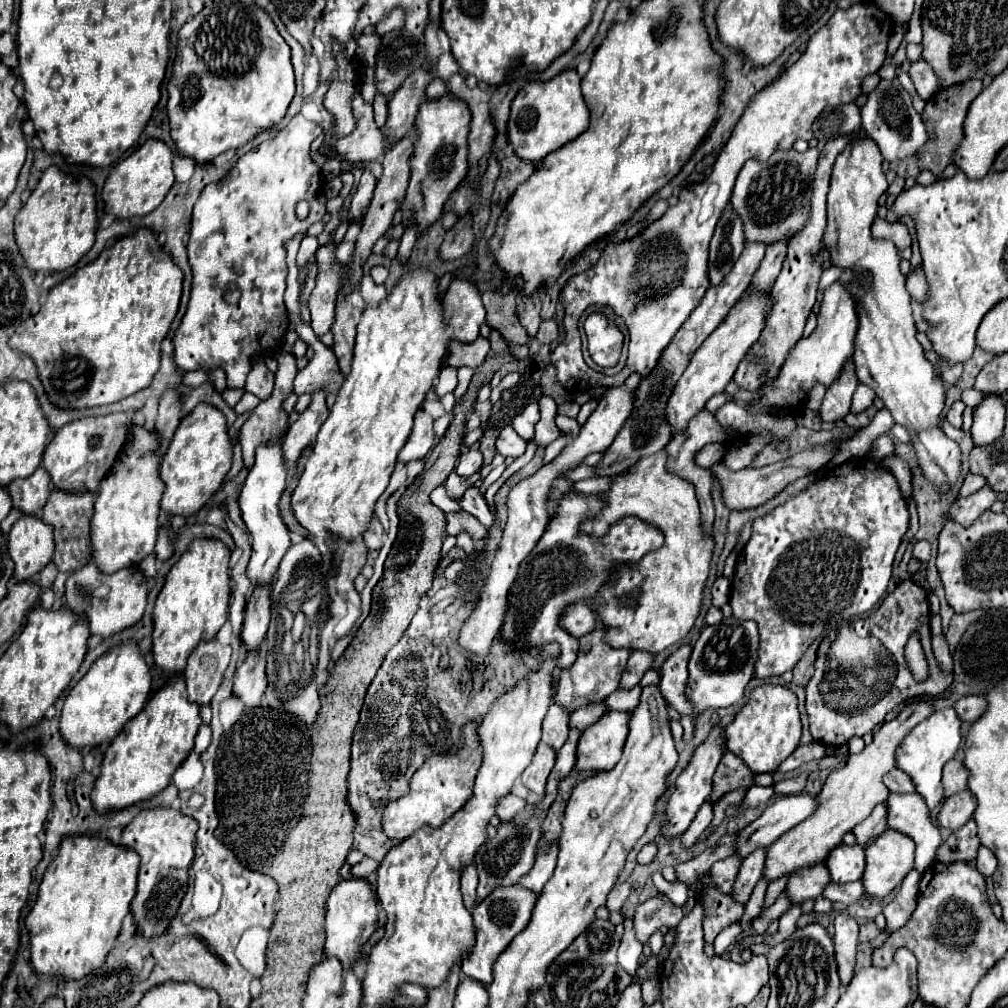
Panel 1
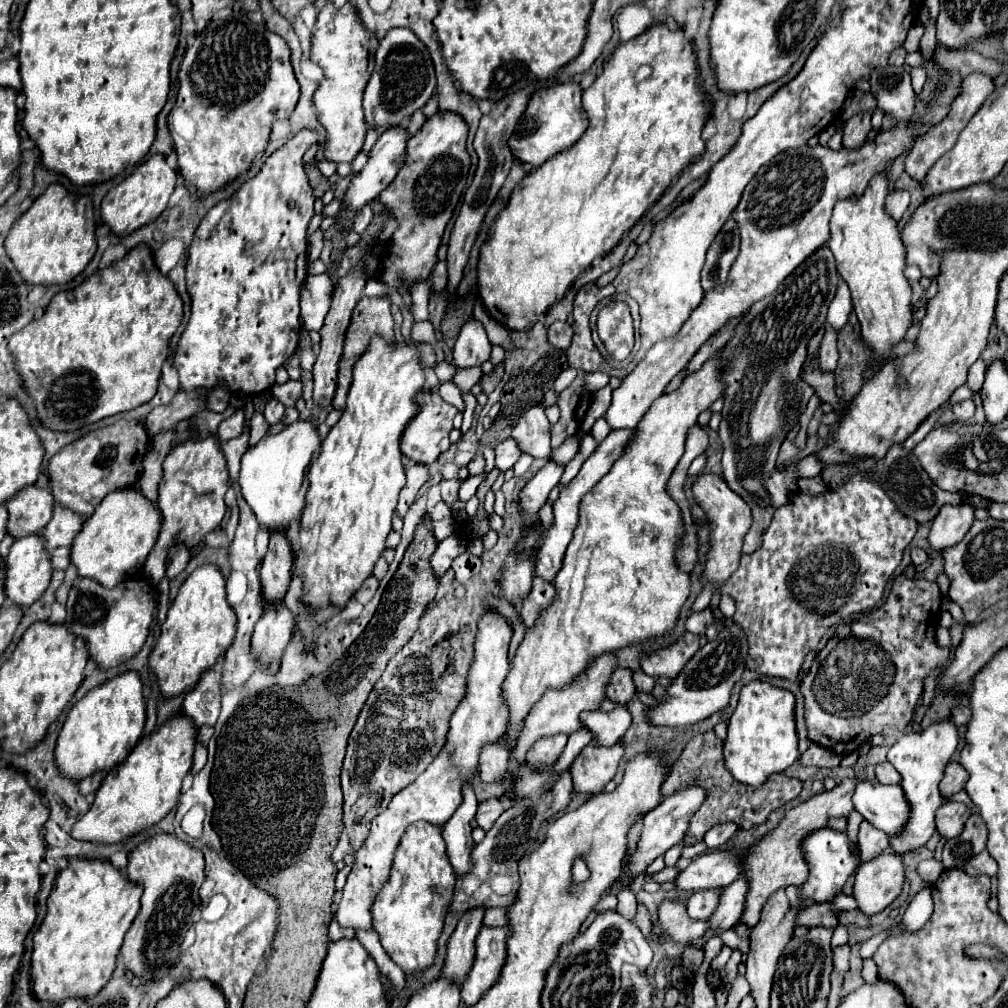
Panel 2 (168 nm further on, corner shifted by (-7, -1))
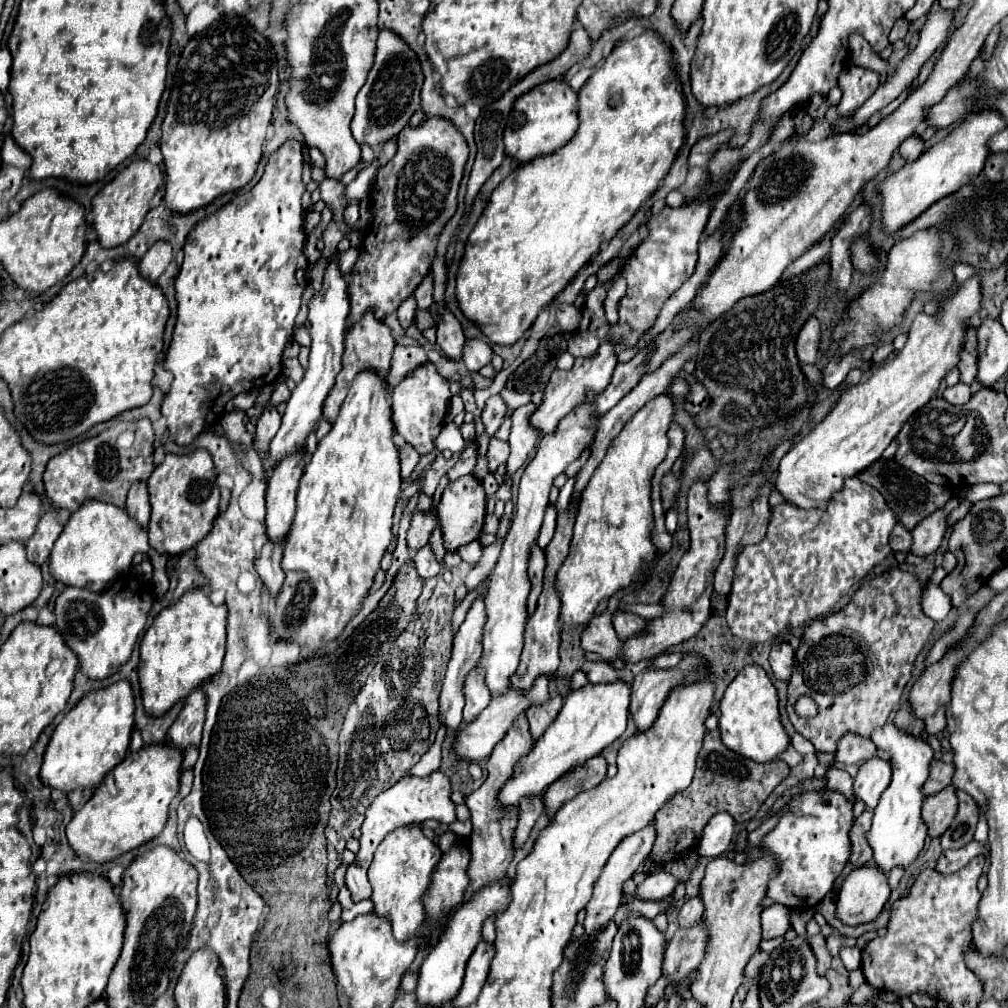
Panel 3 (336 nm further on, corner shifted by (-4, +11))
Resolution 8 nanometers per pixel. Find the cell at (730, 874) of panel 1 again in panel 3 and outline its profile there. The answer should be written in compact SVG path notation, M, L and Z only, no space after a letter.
M691 898L679 910L679 924L681 926L695 924L701 916L703 916L703 902L699 898Z

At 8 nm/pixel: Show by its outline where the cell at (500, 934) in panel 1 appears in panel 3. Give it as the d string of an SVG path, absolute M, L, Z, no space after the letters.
M481 940L477 944L477 948L473 950L473 954L467 962L463 986L457 994L457 1000L453 1000L453 1006L465 1006L465 1004L471 1004L473 1000L477 1000L477 996L487 980L487 972L489 972L489 964L493 960L493 954L495 954L495 948L491 942Z

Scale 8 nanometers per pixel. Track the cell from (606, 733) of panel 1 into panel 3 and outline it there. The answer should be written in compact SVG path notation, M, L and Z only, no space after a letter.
M601 754L585 760L581 766L575 766L571 772L563 774L561 780L553 782L545 792L543 802L547 812L553 816L553 812L561 808L565 800L569 800L571 796L577 796L583 790L595 788L605 780L605 776L607 776L607 762Z

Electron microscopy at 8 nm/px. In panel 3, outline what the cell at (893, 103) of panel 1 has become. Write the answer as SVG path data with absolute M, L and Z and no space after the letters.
M853 34L849 38L849 42L851 42L851 62L853 64L857 64L861 68L867 68L867 70L873 70L873 72L877 72L881 76L891 74L889 60L881 58L879 54L875 54L861 34Z

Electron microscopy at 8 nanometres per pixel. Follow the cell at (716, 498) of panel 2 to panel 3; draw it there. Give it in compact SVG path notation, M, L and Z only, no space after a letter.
M699 478L689 488L687 514L689 514L691 548L681 558L681 562L673 574L671 586L663 598L665 614L661 618L651 620L653 628L649 628L649 636L639 636L637 640L629 640L629 644L623 646L627 662L639 662L643 658L661 654L669 646L675 646L683 640L689 640L691 636L695 636L701 630L705 620L711 616L709 596L713 592L713 574L715 574L715 570L721 564L723 554L725 554L725 528L729 524L729 512L725 506L709 504L707 478L705 480Z

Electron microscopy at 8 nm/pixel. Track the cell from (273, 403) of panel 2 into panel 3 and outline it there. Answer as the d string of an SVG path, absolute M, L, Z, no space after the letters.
M267 404L259 422L257 422L257 448L265 448L265 444L269 444L269 440L275 436L277 428L281 424L281 414L277 412L277 406Z

